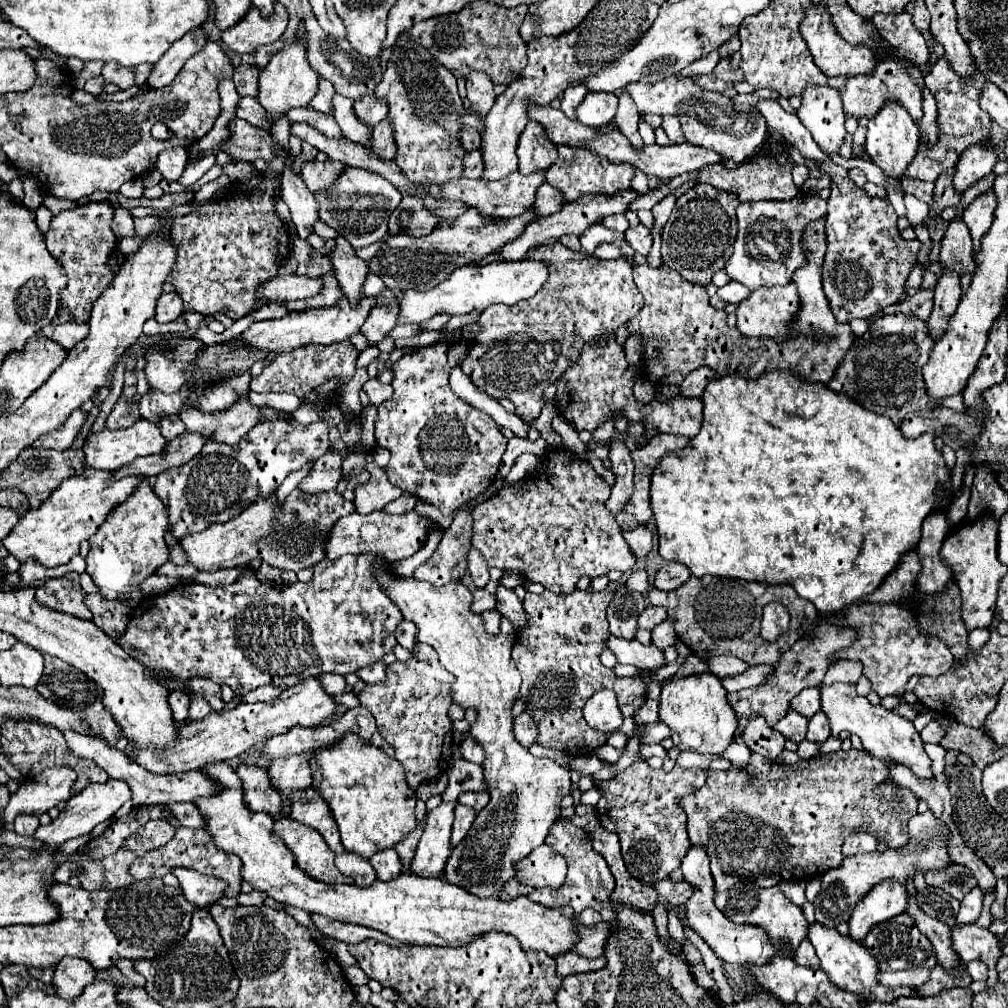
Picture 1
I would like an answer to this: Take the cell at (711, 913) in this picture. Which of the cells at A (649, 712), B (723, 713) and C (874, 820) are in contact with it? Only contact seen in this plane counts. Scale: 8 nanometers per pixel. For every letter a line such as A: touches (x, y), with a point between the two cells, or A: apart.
A: apart
B: apart
C: touches (709, 864)

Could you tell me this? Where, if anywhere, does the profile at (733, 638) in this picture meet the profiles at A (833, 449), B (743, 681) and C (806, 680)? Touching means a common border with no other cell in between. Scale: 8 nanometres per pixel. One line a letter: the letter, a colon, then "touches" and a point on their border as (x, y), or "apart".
A: touches (765, 582)
B: touches (762, 663)
C: touches (787, 649)

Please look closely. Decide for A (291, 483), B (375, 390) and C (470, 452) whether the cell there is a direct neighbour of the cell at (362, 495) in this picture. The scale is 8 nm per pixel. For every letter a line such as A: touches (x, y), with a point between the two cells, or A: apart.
A: apart
B: apart
C: touches (391, 483)

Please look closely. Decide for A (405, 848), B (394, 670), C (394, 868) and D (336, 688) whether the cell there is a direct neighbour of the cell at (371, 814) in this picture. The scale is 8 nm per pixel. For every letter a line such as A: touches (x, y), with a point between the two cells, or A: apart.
A: touches (406, 834)
B: touches (404, 773)
C: touches (380, 851)
D: apart

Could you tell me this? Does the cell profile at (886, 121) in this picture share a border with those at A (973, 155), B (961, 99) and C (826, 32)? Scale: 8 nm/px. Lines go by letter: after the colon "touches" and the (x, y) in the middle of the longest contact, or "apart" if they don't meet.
A: apart
B: touches (913, 158)
C: apart

